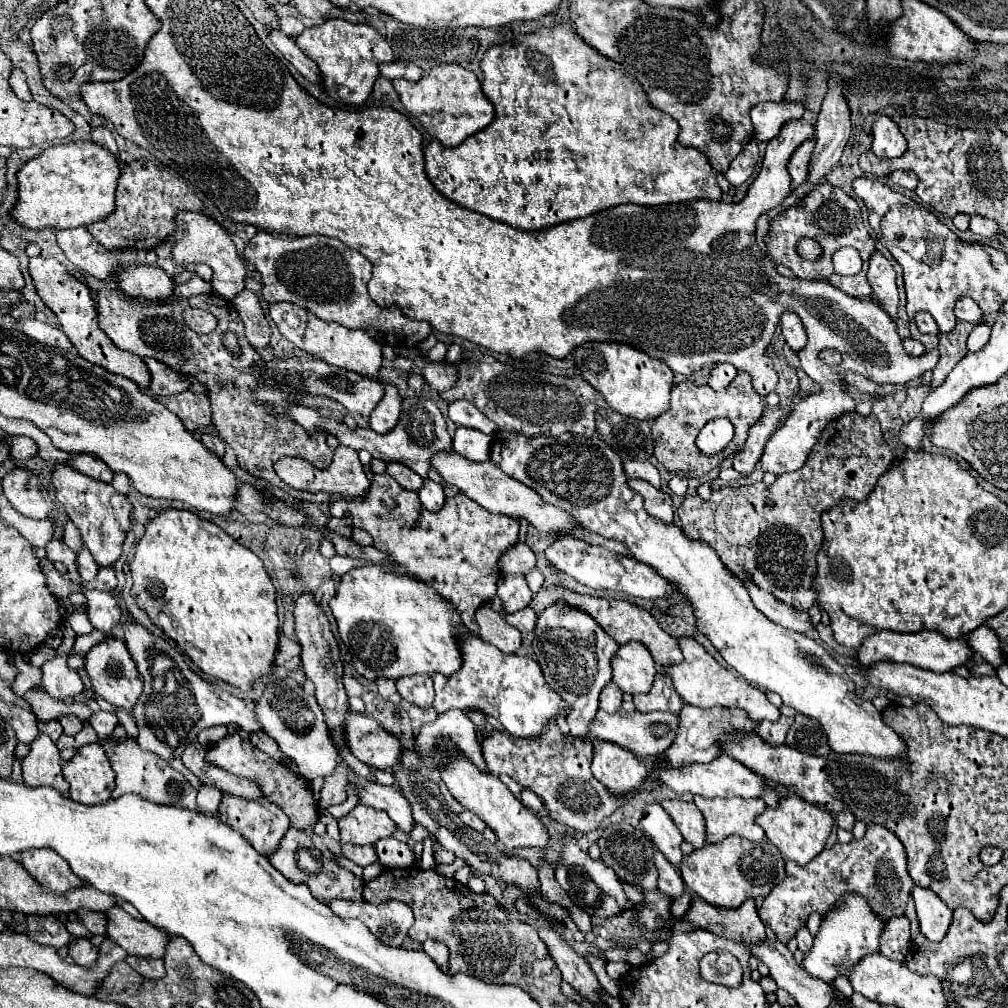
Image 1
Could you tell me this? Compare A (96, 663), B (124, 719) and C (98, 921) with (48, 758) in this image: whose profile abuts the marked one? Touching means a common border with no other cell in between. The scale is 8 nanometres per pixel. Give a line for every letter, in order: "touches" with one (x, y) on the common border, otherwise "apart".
A: apart
B: apart
C: apart

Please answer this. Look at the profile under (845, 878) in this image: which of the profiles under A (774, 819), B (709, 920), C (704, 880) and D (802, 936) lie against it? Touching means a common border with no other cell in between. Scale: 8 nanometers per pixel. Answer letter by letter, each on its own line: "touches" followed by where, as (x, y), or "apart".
A: touches (808, 861)
B: touches (760, 917)
C: touches (780, 881)
D: touches (797, 929)

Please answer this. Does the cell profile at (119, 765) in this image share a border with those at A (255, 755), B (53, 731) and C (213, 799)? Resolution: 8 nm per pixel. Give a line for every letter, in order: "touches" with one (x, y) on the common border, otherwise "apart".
A: apart
B: apart
C: touches (197, 803)

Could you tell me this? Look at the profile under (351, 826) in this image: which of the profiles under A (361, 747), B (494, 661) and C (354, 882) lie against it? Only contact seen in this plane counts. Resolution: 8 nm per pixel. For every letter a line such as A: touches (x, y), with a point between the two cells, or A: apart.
A: apart
B: apart
C: apart

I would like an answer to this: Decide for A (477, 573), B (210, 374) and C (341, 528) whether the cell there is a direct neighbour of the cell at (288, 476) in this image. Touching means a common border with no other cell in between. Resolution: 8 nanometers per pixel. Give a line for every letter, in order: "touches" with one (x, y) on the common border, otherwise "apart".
A: touches (355, 496)
B: touches (311, 465)
C: apart

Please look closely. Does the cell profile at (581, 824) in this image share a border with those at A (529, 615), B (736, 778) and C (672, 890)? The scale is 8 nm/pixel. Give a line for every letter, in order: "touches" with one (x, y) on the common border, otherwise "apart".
A: apart
B: touches (660, 772)
C: apart

